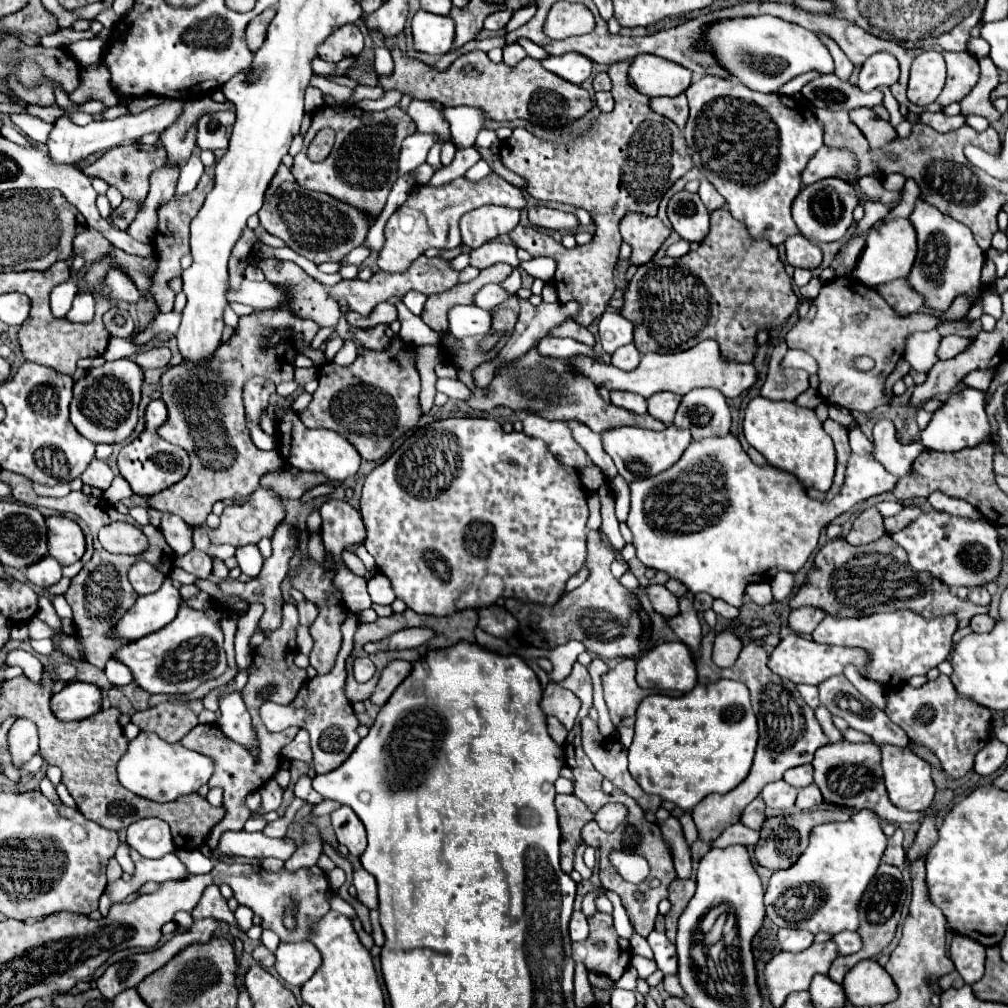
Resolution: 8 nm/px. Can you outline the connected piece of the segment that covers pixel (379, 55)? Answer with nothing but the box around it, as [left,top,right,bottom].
[370,33,394,77]

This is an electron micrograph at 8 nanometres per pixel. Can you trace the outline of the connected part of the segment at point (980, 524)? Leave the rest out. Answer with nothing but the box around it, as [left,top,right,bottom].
[892,511,1002,587]

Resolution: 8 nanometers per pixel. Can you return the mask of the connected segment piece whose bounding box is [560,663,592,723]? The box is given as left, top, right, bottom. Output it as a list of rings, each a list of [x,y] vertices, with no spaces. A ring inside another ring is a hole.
[[[574,663],[572,673],[560,685],[570,689],[582,701],[582,707],[580,707],[580,713],[578,713],[578,723],[580,723],[580,719],[586,717],[588,709],[592,707],[592,681],[590,681],[588,669],[580,663]]]

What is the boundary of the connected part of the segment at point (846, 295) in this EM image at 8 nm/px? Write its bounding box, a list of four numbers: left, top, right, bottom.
[786,275,938,413]

